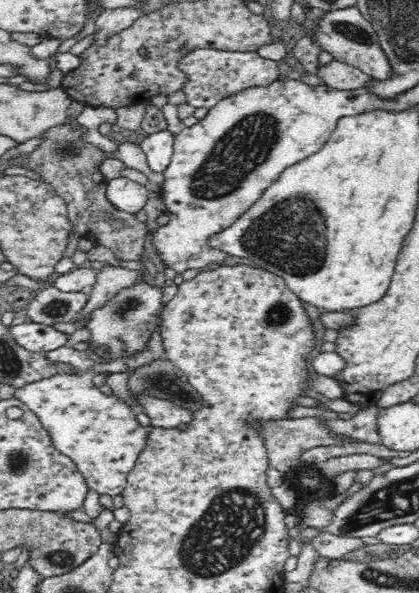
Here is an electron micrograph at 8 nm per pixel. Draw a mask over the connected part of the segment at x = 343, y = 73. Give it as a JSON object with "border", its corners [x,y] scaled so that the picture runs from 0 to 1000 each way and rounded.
{"border":[[[795,99],[792,103],[759,110],[754,125],[778,143],[785,143],[804,152],[842,152],[866,148],[878,143],[888,133],[878,125],[857,118],[850,111],[809,105]]]}

